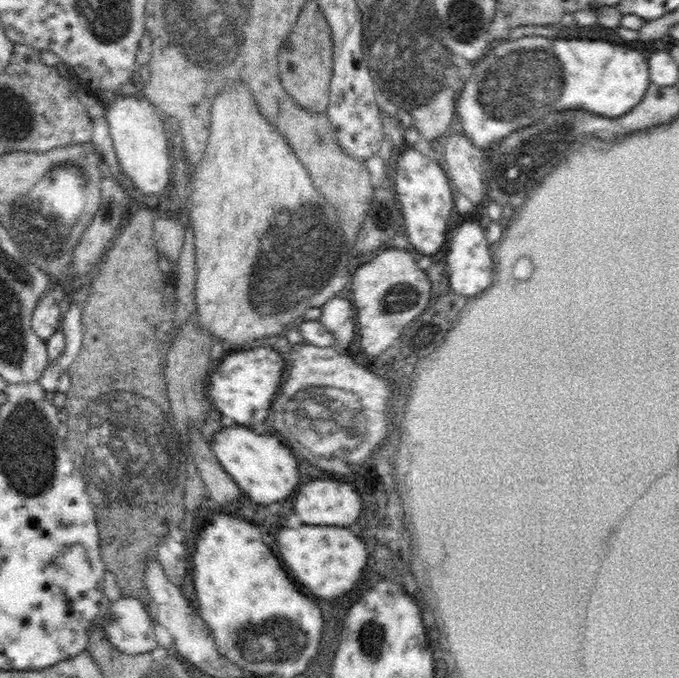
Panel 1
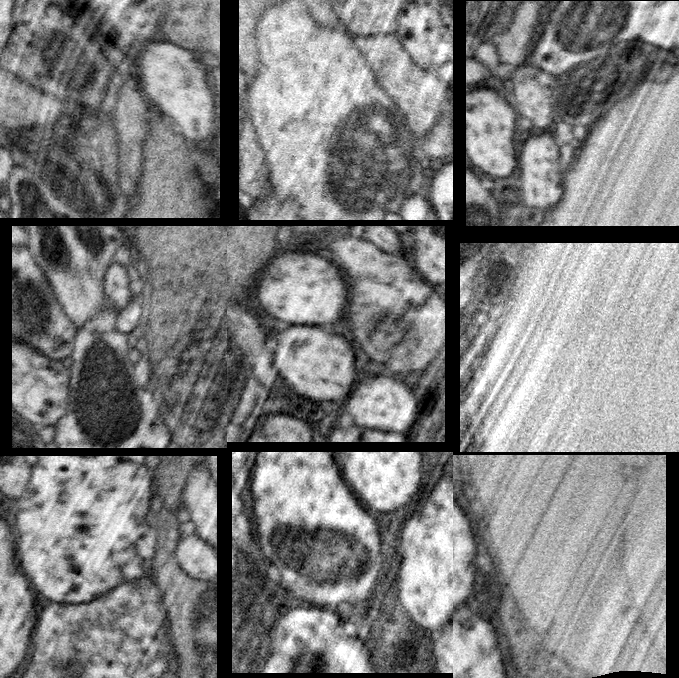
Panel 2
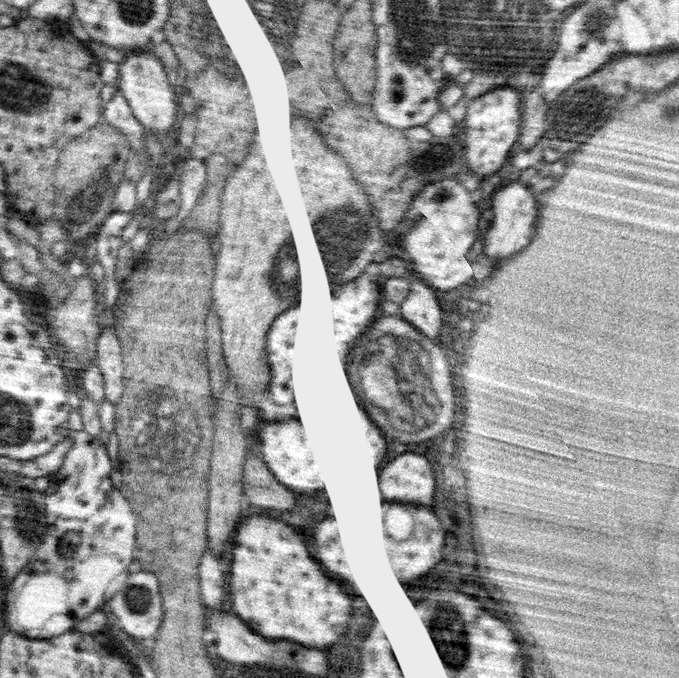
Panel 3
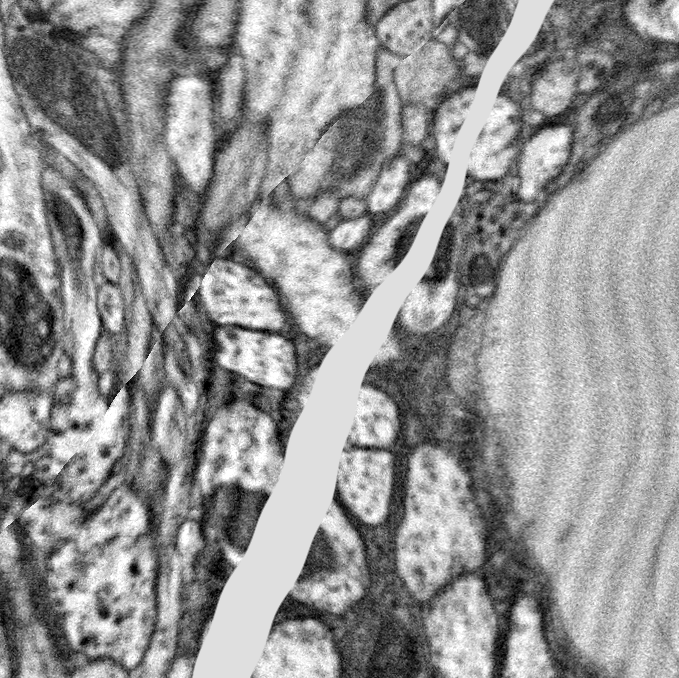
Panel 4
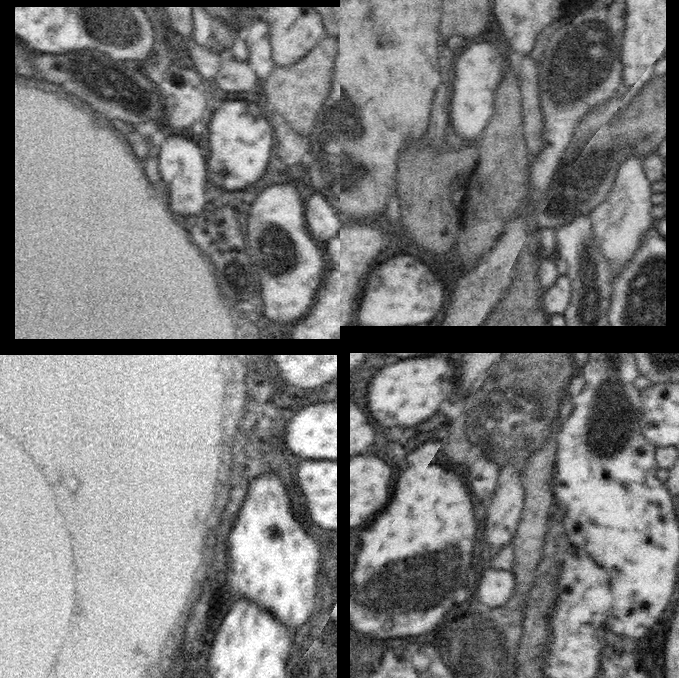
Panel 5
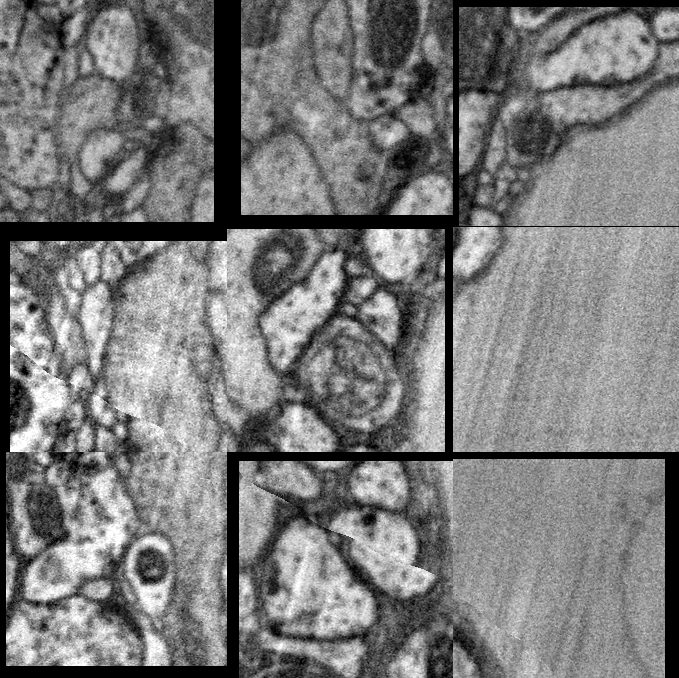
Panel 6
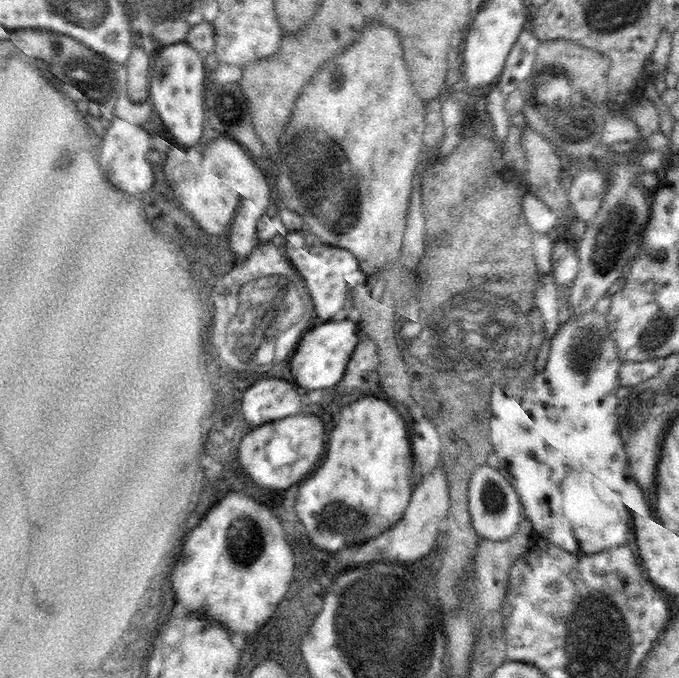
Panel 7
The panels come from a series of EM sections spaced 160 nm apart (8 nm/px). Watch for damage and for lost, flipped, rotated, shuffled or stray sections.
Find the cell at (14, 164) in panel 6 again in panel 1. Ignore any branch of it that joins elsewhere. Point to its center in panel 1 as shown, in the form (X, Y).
(29, 108)

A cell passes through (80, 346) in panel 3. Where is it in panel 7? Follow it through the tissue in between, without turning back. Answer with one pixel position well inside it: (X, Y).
(544, 166)

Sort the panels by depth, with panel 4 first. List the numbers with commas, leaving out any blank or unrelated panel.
4, 5, 2, 1, 7, 3, 6

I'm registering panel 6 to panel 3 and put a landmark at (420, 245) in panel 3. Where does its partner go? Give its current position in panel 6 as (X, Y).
(374, 236)

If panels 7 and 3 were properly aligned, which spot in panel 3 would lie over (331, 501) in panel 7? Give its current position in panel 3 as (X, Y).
(313, 601)

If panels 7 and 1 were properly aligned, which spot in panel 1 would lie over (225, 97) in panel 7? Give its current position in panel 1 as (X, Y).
(381, 210)

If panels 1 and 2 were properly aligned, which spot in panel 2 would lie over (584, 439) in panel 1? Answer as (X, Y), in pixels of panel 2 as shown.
(641, 397)

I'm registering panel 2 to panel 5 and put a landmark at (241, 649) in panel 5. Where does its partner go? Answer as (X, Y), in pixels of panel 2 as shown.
(459, 630)

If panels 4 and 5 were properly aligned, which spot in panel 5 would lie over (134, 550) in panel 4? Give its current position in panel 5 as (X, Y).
(547, 584)

